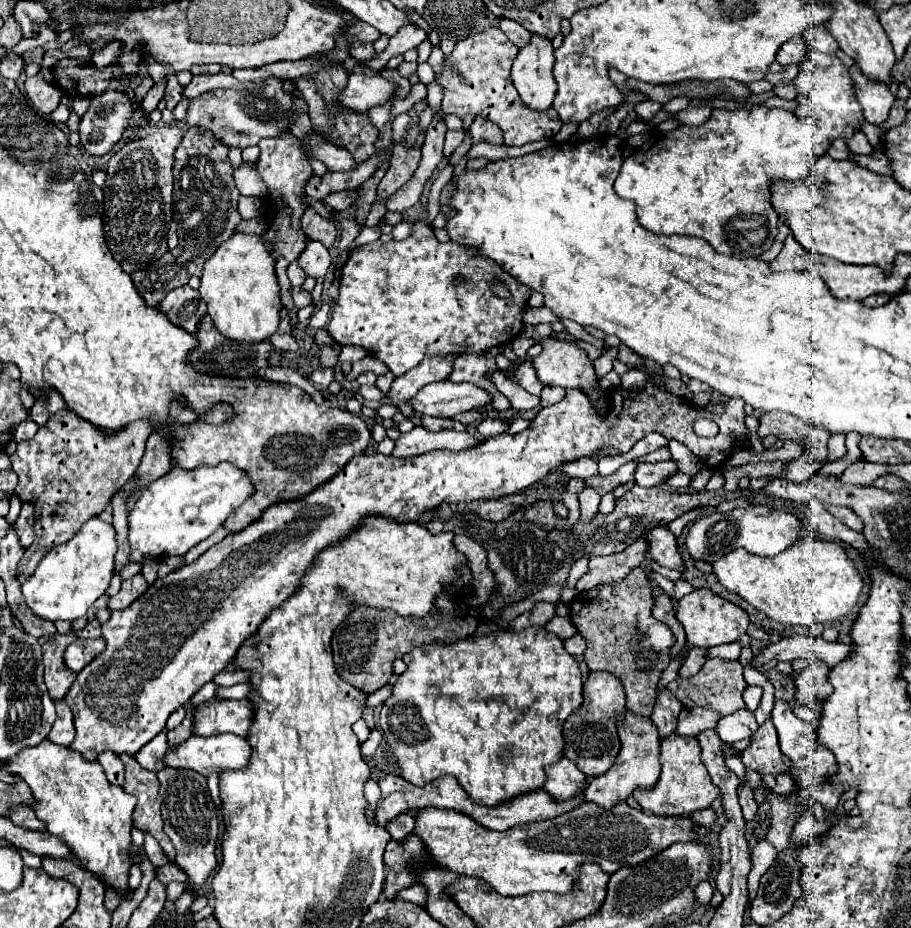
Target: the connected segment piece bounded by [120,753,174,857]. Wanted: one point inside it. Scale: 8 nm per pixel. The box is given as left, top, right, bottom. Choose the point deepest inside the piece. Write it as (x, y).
(146, 817)

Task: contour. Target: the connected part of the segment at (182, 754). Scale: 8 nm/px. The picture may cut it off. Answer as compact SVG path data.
M192 735L188 737L186 741L182 741L180 745L168 745L166 749L166 755L162 757L164 765L168 767L184 767L184 769L192 769L192 771L198 771L202 775L210 775L210 773L222 773L224 769L242 769L248 759L250 759L250 745L246 739L242 737L236 737L236 735L210 735L210 737L198 737L198 735Z

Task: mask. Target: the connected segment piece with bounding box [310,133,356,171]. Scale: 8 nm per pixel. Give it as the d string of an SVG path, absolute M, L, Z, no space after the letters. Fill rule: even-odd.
M312 135L310 137L310 153L320 159L330 171L350 171L356 165L352 165L352 161L348 161L348 153L344 153L342 149L336 149L336 145L328 145L328 141L320 135Z

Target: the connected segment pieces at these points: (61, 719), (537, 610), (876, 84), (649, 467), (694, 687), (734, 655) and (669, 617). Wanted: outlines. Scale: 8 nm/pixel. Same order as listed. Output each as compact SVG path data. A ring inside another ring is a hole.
M56 701L56 713L58 715L56 715L56 721L54 721L54 727L52 727L48 739L58 745L70 745L76 737L72 711L64 701Z
M536 603L530 613L530 625L546 625L556 615L554 603Z
M852 67L852 79L856 85L856 95L858 101L864 109L864 117L868 123L882 125L888 119L890 107L894 105L894 95L888 89L888 83L884 81L872 81L868 79L860 67Z
M662 461L662 463L640 463L634 471L634 481L636 485L642 487L652 487L664 483L664 479L672 473L676 473L678 467L674 461Z
M708 659L694 677L688 679L678 677L672 683L668 683L668 689L684 703L684 707L710 707L720 715L732 715L734 711L744 707L742 693L746 687L748 683L742 677L742 665L738 661L716 661L716 659ZM704 671L714 671L714 673L706 675ZM716 677L726 677L726 681L722 679L716 683Z
M739 641L719 645L708 649L708 657L720 657L724 660L738 660L741 654L742 645Z
M668 595L656 597L652 615L654 615L654 619L658 619L660 623L666 623L666 625L672 629L672 633L674 633L674 637L676 637L676 643L674 643L672 649L670 649L670 657L672 657L672 659L674 659L674 657L680 657L680 655L684 653L684 647L686 647L686 633L684 633L682 625L680 625L680 623L676 621L676 617L674 617L674 607L672 607L672 601L670 601Z

